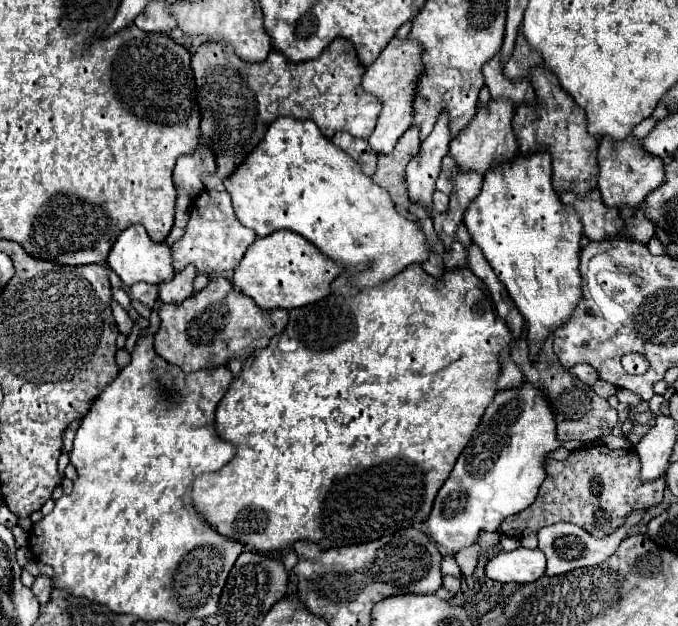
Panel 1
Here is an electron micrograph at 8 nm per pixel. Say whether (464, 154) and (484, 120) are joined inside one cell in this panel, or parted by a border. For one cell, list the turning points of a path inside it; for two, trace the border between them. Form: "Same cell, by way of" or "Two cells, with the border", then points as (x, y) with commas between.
Same cell, by way of (471, 136)

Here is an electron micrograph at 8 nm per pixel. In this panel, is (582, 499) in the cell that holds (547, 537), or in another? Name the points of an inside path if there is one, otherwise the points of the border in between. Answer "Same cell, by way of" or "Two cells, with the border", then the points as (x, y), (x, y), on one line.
Two cells, with the border (535, 534), (544, 526), (563, 522), (576, 524), (576, 526), (584, 528), (589, 533), (598, 535)

